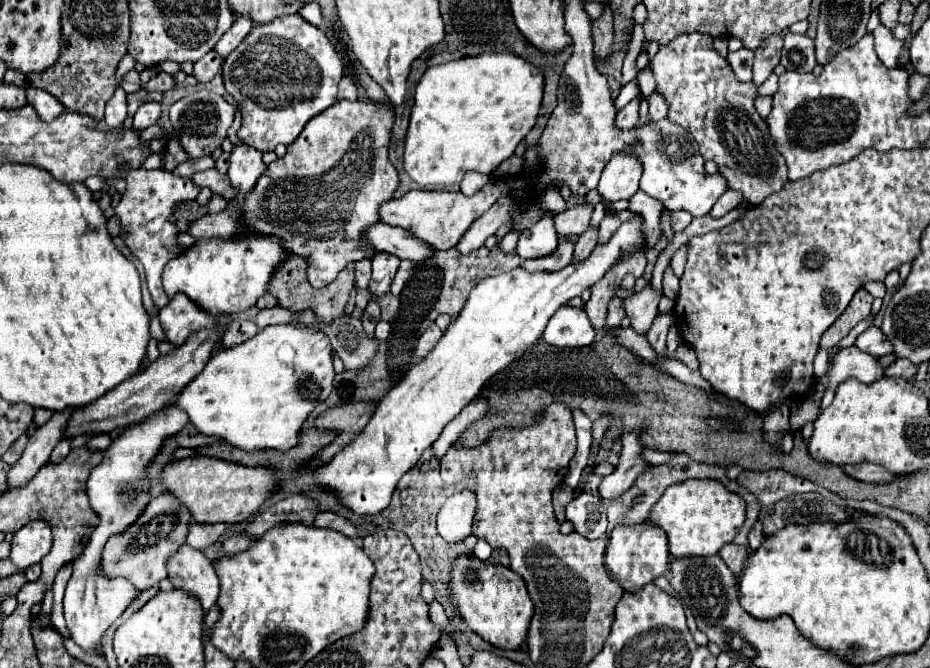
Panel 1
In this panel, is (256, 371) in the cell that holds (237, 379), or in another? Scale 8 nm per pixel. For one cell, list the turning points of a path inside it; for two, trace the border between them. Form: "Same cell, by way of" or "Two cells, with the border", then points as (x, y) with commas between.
Same cell, by way of (246, 375)

